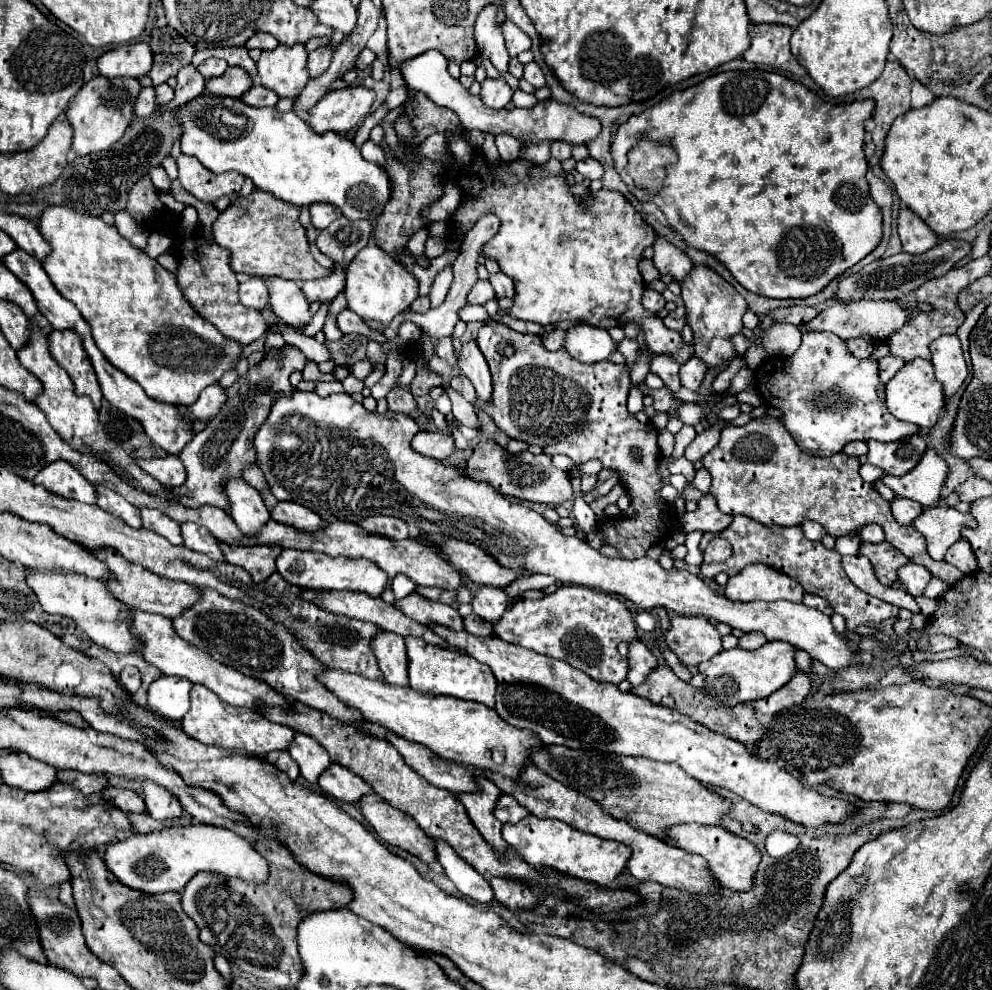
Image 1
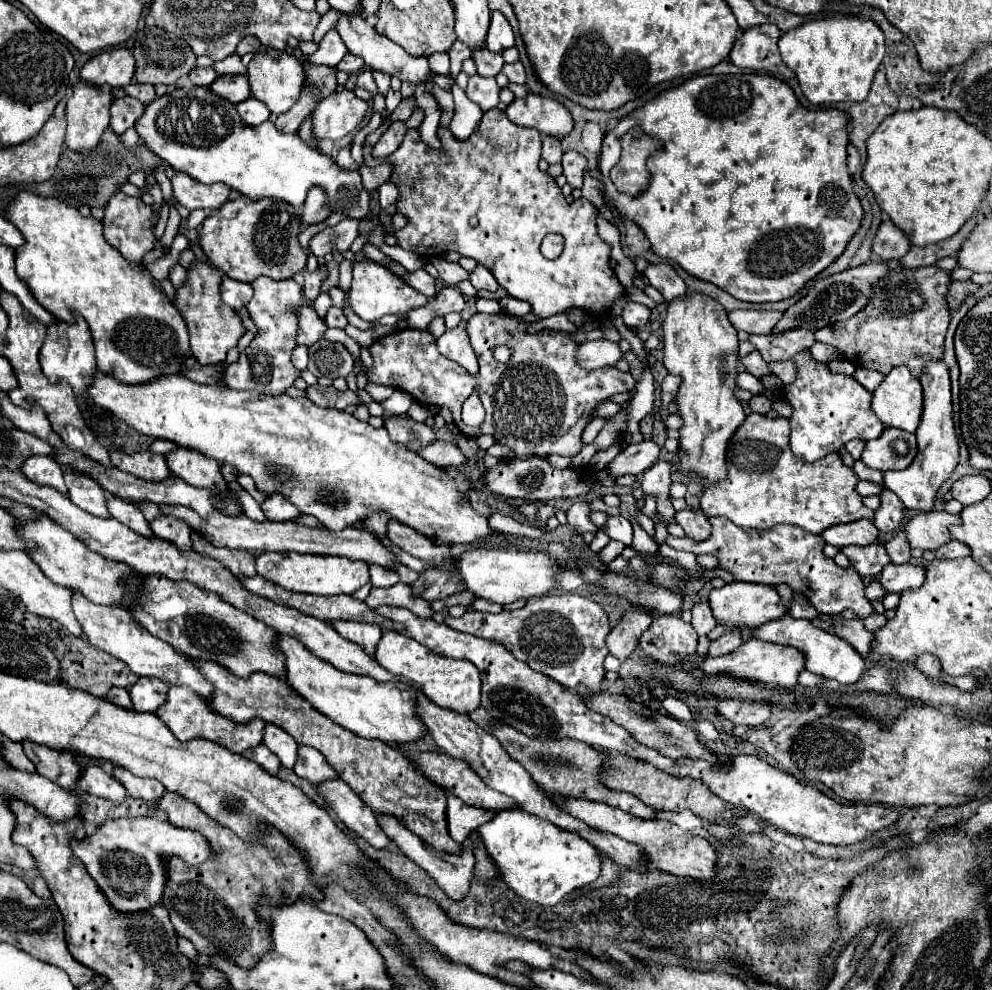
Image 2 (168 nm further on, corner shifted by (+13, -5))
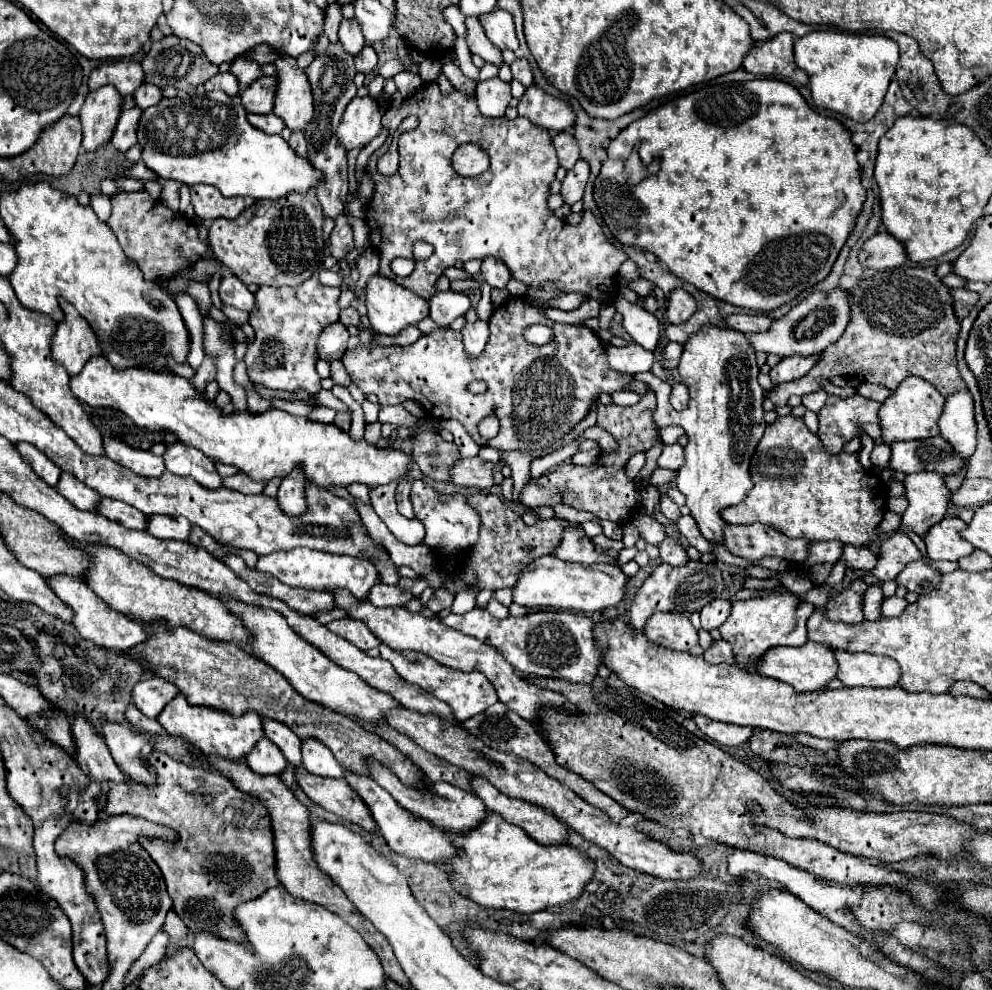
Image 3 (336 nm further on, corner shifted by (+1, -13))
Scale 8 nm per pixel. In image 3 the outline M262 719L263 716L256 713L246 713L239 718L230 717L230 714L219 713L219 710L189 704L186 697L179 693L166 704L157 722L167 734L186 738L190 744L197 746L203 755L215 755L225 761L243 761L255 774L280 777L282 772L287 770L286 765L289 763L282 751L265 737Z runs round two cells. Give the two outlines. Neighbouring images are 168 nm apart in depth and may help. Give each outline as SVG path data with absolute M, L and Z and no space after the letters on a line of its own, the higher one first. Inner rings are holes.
M179 693L166 704L157 722L167 734L186 738L190 744L197 746L203 755L215 755L225 761L244 762L246 755L265 737L262 719L263 716L256 713L246 713L239 718L230 717L230 714L219 713L219 710L189 704L186 697Z
M262 737L257 746L254 746L253 750L246 755L244 762L255 774L279 777L287 770L286 765L289 764L282 751L266 737Z

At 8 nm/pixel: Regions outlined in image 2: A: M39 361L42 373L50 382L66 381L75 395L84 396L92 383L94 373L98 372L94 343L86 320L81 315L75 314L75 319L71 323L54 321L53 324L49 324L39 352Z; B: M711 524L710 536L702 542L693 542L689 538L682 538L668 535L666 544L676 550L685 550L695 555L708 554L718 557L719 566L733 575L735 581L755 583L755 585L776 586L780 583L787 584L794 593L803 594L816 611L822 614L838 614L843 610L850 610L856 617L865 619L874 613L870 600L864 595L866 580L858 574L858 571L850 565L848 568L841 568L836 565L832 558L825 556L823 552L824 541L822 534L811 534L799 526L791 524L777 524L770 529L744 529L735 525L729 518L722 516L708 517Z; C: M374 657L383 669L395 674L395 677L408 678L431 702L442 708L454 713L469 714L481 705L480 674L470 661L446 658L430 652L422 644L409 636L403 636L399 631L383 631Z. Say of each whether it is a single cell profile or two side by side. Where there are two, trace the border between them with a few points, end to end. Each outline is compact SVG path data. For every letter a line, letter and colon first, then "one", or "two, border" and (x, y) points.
A: one
B: one
C: one

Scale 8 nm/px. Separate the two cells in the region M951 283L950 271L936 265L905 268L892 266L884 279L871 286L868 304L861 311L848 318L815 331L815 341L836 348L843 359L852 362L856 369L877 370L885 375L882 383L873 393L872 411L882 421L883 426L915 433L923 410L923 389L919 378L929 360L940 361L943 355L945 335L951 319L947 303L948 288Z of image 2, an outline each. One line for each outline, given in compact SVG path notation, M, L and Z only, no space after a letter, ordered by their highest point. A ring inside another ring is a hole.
M936 265L905 268L892 266L884 279L871 286L868 304L861 311L848 318L815 331L815 341L836 348L843 359L852 362L856 369L877 370L887 375L897 366L907 366L916 379L921 378L929 360L940 361L943 355L945 335L951 319L947 303L948 288L951 283L950 271Z
M907 366L893 368L874 390L871 407L883 426L915 433L923 410L920 380Z

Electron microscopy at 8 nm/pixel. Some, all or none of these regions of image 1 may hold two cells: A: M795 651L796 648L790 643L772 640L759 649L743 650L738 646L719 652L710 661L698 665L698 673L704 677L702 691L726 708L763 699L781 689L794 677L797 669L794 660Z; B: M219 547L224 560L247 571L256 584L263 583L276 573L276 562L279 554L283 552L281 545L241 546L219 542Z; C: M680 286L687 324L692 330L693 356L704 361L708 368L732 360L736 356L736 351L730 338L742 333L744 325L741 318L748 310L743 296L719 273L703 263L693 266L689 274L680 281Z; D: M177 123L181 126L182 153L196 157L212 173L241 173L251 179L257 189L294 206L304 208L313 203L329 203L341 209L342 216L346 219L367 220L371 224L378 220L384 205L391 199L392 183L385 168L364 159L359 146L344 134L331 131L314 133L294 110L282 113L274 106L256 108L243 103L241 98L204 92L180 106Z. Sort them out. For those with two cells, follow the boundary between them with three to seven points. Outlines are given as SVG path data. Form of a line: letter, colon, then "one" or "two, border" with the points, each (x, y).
A: one
B: one
C: one
D: one

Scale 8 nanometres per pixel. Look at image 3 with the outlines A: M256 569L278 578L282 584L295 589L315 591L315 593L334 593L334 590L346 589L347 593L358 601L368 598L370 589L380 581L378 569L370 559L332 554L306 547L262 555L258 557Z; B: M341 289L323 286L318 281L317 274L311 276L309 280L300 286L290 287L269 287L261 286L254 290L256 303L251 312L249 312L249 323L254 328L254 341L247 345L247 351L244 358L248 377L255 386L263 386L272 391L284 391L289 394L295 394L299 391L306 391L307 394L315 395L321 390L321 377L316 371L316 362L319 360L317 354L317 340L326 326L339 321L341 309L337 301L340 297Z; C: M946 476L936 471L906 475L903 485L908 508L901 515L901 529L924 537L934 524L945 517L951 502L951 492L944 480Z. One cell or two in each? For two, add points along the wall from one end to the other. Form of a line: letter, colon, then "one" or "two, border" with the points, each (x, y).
A: one
B: one
C: one

